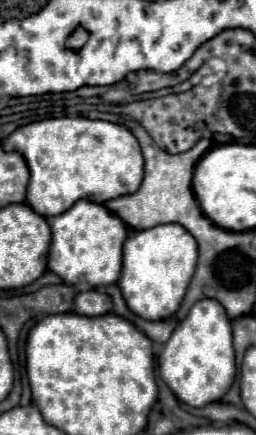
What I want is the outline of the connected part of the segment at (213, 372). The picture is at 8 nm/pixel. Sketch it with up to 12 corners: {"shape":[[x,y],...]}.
{"shape":[[197,301],[157,357],[191,407],[235,381],[231,319]]}

